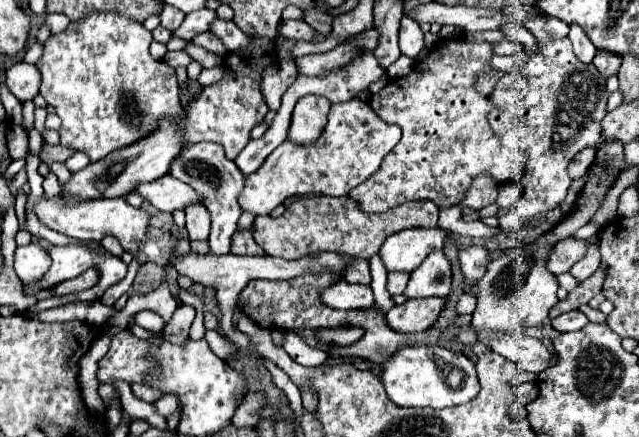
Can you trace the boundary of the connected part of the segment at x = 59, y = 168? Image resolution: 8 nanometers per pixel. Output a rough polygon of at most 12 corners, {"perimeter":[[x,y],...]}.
{"perimeter":[[51,163],[49,169],[59,177],[61,185],[73,177],[63,163]]}

